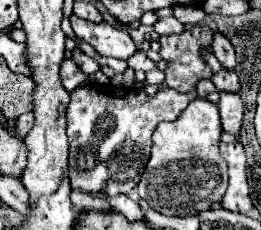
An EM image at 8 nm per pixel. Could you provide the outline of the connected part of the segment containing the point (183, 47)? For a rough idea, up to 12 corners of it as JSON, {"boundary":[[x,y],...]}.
{"boundary":[[195,26],[183,34],[161,36],[167,60],[165,84],[189,92],[211,78],[201,60],[209,28]]}

